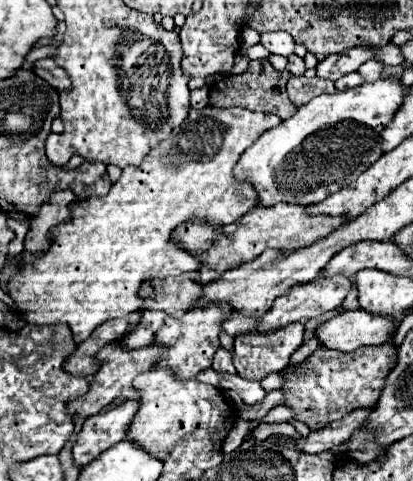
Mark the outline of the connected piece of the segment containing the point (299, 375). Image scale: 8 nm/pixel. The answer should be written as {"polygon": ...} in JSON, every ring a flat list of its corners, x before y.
{"polygon":[[393,340,379,346,363,346,355,352,337,352,329,348,315,350,307,360,297,366,287,366,281,376,285,378,283,406,295,412,295,420,305,422,309,428,323,428,325,424,341,418,359,408,373,408,385,386,387,374,397,364,397,346]]}

